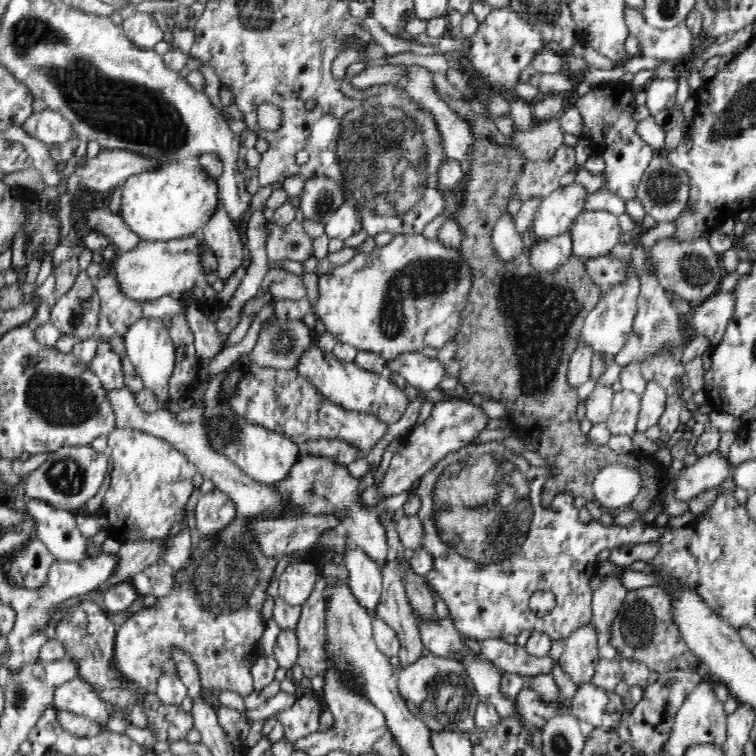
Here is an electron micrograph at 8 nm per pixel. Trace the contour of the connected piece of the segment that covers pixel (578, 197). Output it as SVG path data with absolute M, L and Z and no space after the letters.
M580 183L560 187L541 200L533 218L533 236L548 239L569 230L575 219L584 211L588 194Z

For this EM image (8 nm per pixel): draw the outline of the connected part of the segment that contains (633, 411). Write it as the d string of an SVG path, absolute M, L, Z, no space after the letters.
M634 390L614 392L611 412L606 420L611 434L631 437L637 430L641 394Z

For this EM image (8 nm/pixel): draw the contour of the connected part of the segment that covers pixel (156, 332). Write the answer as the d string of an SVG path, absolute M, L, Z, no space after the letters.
M159 318L140 319L134 322L125 334L125 353L141 376L143 385L151 390L160 403L160 409L166 408L171 401L168 389L168 380L174 372L176 349L168 329Z

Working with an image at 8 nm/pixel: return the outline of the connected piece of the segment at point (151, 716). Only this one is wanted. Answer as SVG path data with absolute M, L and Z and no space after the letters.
M147 692L142 702L147 726L154 729L158 740L172 744L184 739L193 727L193 716L190 716L190 712L183 711L180 704L166 704L155 692Z

